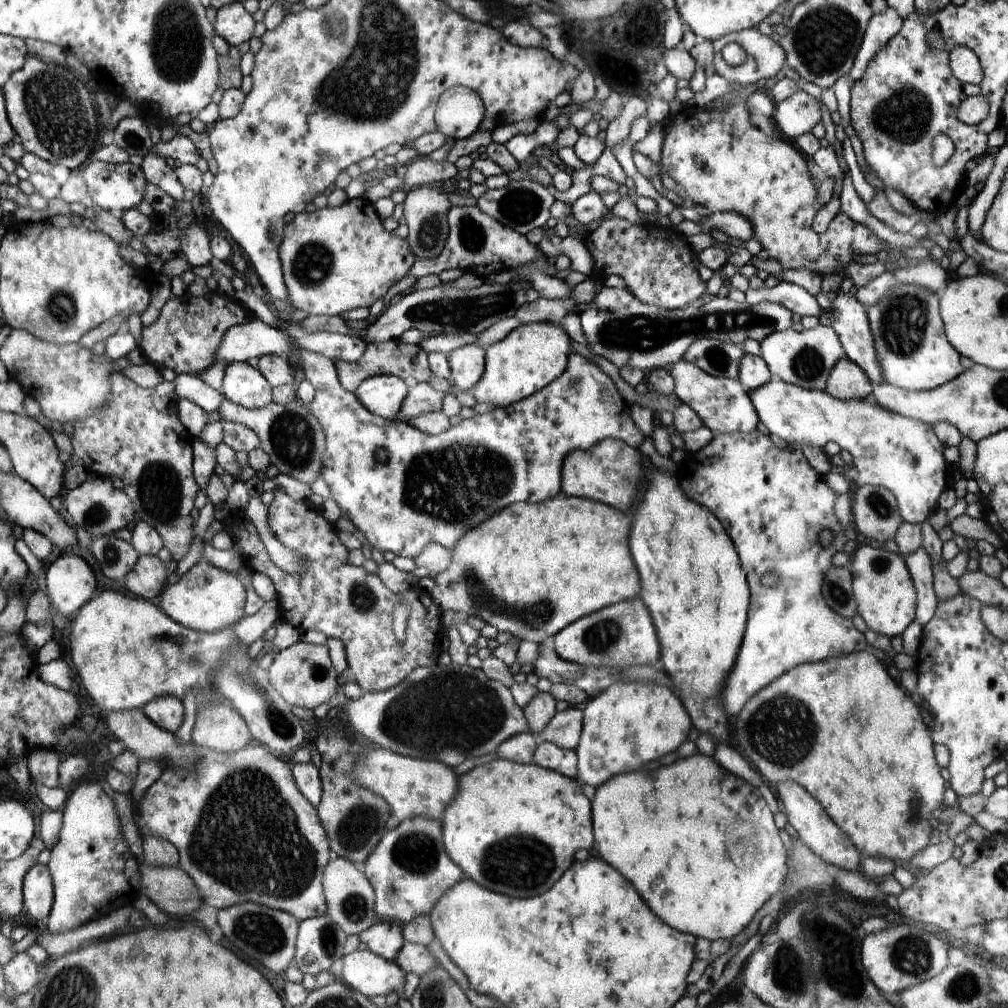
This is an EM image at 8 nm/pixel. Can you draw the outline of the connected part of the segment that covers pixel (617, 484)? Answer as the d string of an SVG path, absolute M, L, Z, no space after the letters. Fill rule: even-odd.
M607 438L586 450L571 450L563 460L561 492L569 497L590 498L628 512L642 478L642 454L621 440Z

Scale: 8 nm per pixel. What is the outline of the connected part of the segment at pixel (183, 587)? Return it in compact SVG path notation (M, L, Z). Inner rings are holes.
M204 553L175 585L166 585L155 602L173 621L189 629L212 634L232 627L245 616L246 589L235 573L212 565Z

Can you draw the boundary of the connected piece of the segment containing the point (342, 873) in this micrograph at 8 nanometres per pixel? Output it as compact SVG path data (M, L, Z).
M342 857L330 861L323 870L323 889L327 904L326 915L346 935L359 935L379 920L373 907L374 889L364 873L358 870L353 862Z

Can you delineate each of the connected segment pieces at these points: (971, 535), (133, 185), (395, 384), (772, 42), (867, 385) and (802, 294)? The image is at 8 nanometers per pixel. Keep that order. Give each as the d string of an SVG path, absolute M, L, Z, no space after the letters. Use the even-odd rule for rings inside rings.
M966 513L952 520L949 524L952 532L965 540L988 541L995 549L1005 549L1002 537L984 520L975 519Z
M92 161L80 173L99 208L127 211L144 200L148 182L142 169L130 161L121 165Z
M380 375L363 380L354 394L372 414L396 421L408 391L409 386L401 378Z
M744 29L727 34L726 36L716 39L713 42L713 48L715 52L713 64L716 72L720 74L720 76L724 76L735 88L737 86L744 88L747 87L748 84L756 84L756 82L760 82L760 80L775 77L776 74L782 70L782 67L786 66L784 49L778 44L775 36L763 35L758 30ZM730 43L739 44L747 54L747 59L738 67L726 64L722 56L722 48Z
M842 357L830 371L825 391L840 400L870 398L873 391L871 380L867 374L848 357Z
M780 281L772 288L761 287L745 292L745 302L750 306L757 305L763 301L776 303L785 307L792 313L803 316L815 316L826 319L827 311L822 309L816 298L802 286L787 281Z

